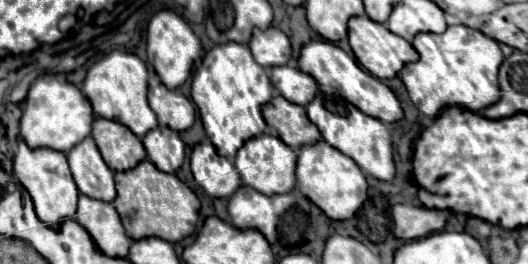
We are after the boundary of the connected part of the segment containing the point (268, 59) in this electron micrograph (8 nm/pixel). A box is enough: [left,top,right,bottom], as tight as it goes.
[249,26,291,68]

